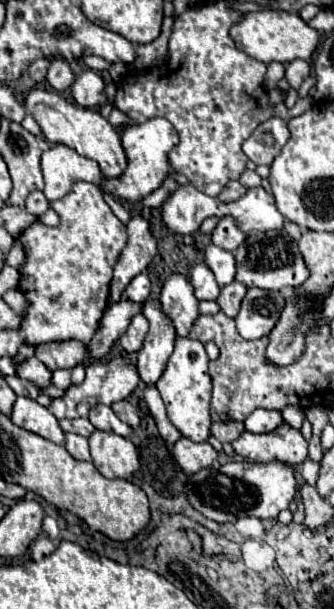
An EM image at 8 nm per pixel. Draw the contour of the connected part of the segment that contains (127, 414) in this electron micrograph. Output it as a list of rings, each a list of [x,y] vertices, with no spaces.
[[[120,400],[112,404],[112,410],[114,414],[118,414],[118,418],[122,418],[122,422],[130,424],[132,428],[138,428],[140,418],[138,418],[138,408],[134,404],[130,404],[128,400]]]

